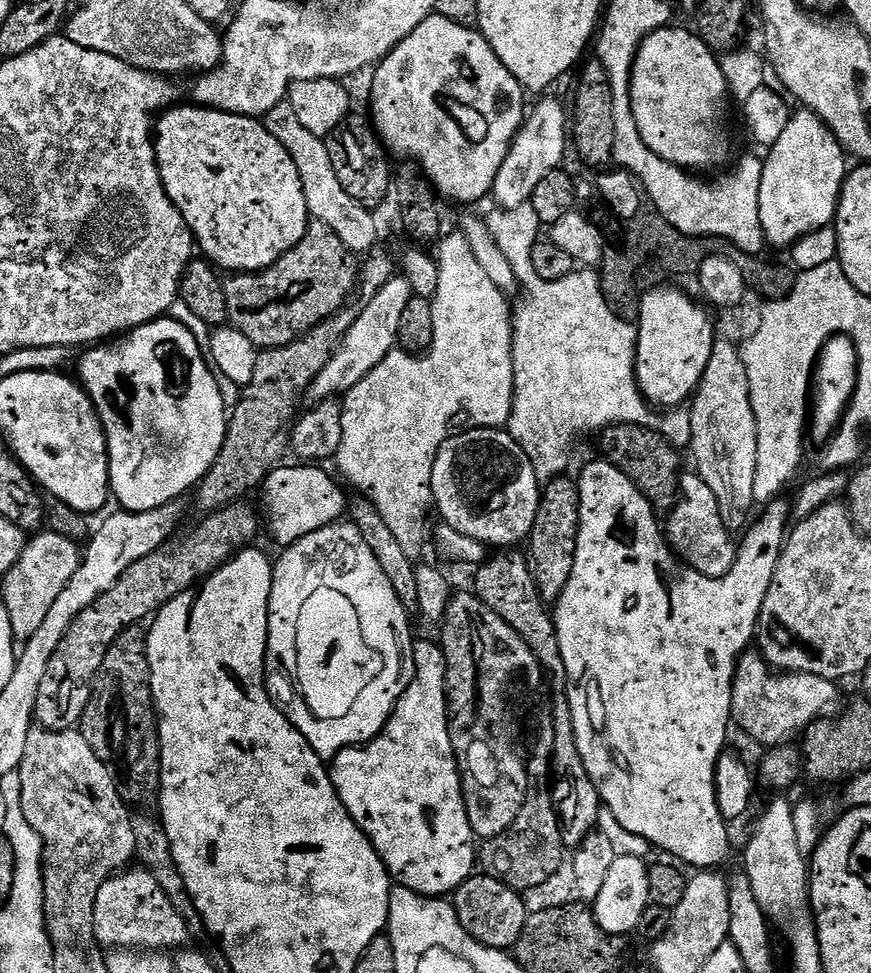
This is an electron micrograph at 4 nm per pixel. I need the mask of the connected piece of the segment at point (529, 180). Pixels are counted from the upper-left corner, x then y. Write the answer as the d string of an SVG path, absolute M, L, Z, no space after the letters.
M540 100L533 108L531 105L530 111L524 117L524 124L516 135L516 141L510 146L493 184L492 196L500 204L499 207L510 210L529 203L538 182L542 182L546 174L557 171L558 164L552 160L562 159L567 148L569 151L570 116L565 105L563 108L556 100Z

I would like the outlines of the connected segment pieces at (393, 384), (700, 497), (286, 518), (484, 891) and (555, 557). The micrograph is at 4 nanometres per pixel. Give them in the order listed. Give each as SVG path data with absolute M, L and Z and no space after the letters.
M464 216L460 220L460 232L454 232L447 236L443 235L438 242L436 261L438 270L438 289L430 298L431 316L432 316L432 342L425 354L409 353L401 348L392 349L373 370L366 375L356 386L347 391L341 401L342 412L342 440L339 449L334 457L335 464L338 464L339 470L346 478L347 482L352 484L359 495L367 497L369 501L379 511L383 522L388 526L405 552L406 558L412 563L419 563L424 557L425 550L428 550L428 526L426 528L426 516L430 508L434 506L435 496L432 490L432 482L435 479L436 456L440 452L441 446L451 439L452 436L468 431L472 428L495 427L496 421L496 402L504 401L509 403L513 396L513 381L515 368L513 366L513 334L512 334L512 306L507 302L505 296L498 288L513 287L515 276L512 268L509 266L508 259L498 246L493 229L488 228L476 216Z
M681 475L680 495L667 520L666 539L677 557L689 568L704 576L717 578L732 571L733 566L738 562L736 548L732 545L733 533L723 524L722 515L719 514L719 502L714 492L710 490L710 486L700 476Z
M308 462L293 463L293 468L277 466L264 479L264 512L268 515L268 528L280 546L298 542L303 536L329 528L346 512L346 492L343 492L326 473L323 467Z
M473 874L461 888L457 888L454 893L454 907L456 917L460 920L460 925L480 944L485 944L487 948L498 948L501 950L511 949L511 944L516 944L524 936L524 927L528 925L530 908L524 905L524 900L517 889L506 886L500 880L495 880L493 876L487 874Z
M561 474L549 479L542 488L540 509L532 527L530 545L531 563L540 570L535 578L537 587L543 585L548 596L559 600L561 592L572 576L572 567L576 561L576 533L580 531L580 493L575 479L567 480L568 476Z

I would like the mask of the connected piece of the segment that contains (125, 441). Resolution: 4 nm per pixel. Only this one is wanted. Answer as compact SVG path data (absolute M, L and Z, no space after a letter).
M161 318L159 320L151 320L149 324L143 324L141 328L134 328L131 332L121 335L119 338L113 339L111 342L103 343L101 346L92 346L87 349L88 352L80 360L80 376L79 379L82 381L82 387L88 396L92 400L92 404L96 407L96 415L99 416L101 424L104 425L104 434L108 438L108 462L110 465L110 492L113 497L116 496L120 499L119 507L125 512L142 512L150 511L155 508L160 508L164 504L168 504L172 501L179 501L182 494L187 488L195 489L199 485L200 481L203 480L204 475L214 466L214 462L220 456L220 451L224 445L224 439L228 433L228 421L229 417L226 415L226 409L223 404L223 396L219 390L218 376L215 371L210 367L209 361L206 359L206 352L204 352L200 347L202 347L201 341L197 339L196 334L190 329L187 323L181 322L180 324L176 320L168 320L169 318Z

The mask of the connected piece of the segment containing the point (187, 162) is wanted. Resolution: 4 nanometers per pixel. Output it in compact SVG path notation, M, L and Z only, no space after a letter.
M173 106L159 117L158 131L154 136L156 158L160 166L160 180L164 184L165 194L172 199L176 209L181 212L189 228L192 229L192 234L199 251L201 248L205 252L201 253L217 269L229 268L229 273L232 274L264 271L265 268L270 267L274 262L278 262L278 258L282 258L285 252L296 248L298 242L302 242L302 238L308 233L310 215L304 200L303 184L299 179L298 172L291 158L279 141L267 132L259 119L250 116L237 116L234 112L219 112L217 108L202 108L199 106L191 106L192 108L180 107Z

